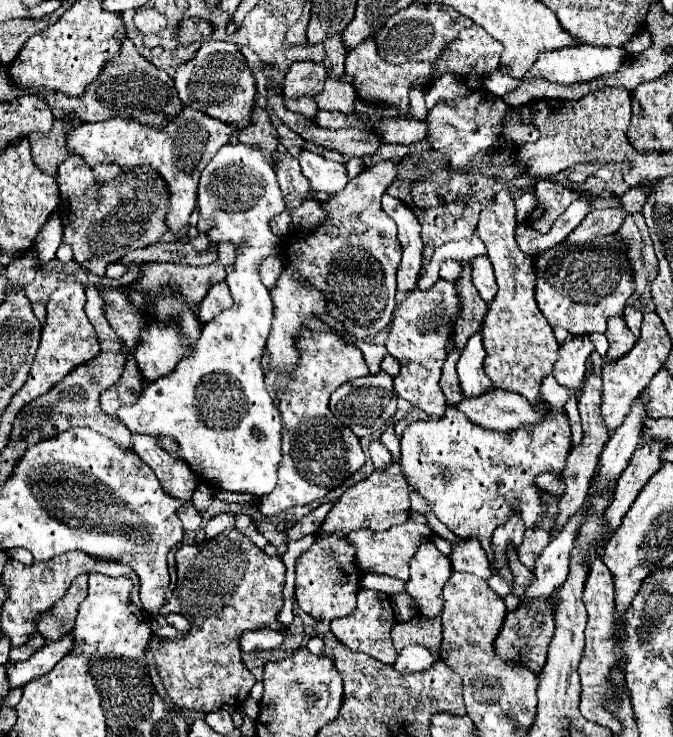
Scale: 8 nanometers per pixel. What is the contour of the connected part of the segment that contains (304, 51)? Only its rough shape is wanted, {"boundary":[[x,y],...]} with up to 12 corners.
{"boundary":[[307,44],[289,48],[287,60],[323,62],[325,46]]}

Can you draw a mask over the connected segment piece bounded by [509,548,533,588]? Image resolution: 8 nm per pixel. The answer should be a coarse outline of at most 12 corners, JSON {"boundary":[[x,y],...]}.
{"boundary":[[509,548],[509,566],[515,584],[525,588],[533,580],[513,548]]}

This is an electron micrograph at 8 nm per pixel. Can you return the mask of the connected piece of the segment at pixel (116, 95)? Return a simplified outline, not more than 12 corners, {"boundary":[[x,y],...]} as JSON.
{"boundary":[[121,44],[69,98],[49,92],[55,118],[131,118],[165,126],[183,102],[173,78]]}

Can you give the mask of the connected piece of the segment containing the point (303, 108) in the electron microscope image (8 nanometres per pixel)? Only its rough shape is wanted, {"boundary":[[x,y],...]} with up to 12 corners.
{"boundary":[[313,98],[287,100],[291,112],[313,118],[319,108]]}

